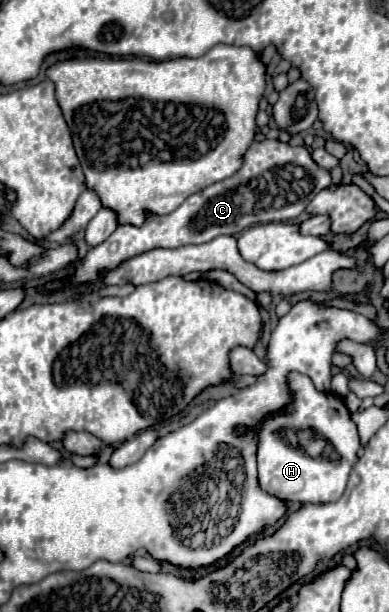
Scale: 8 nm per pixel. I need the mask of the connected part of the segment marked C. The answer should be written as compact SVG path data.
M277 139L251 143L243 155L241 169L233 177L187 197L175 211L167 215L147 213L143 225L139 227L127 223L119 225L107 241L95 245L83 257L83 261L73 271L73 281L97 281L101 279L101 271L113 269L125 259L157 247L201 245L219 235L241 233L255 223L291 221L301 215L309 201L331 183L331 173L313 161L307 147L291 147L289 143L281 143Z

